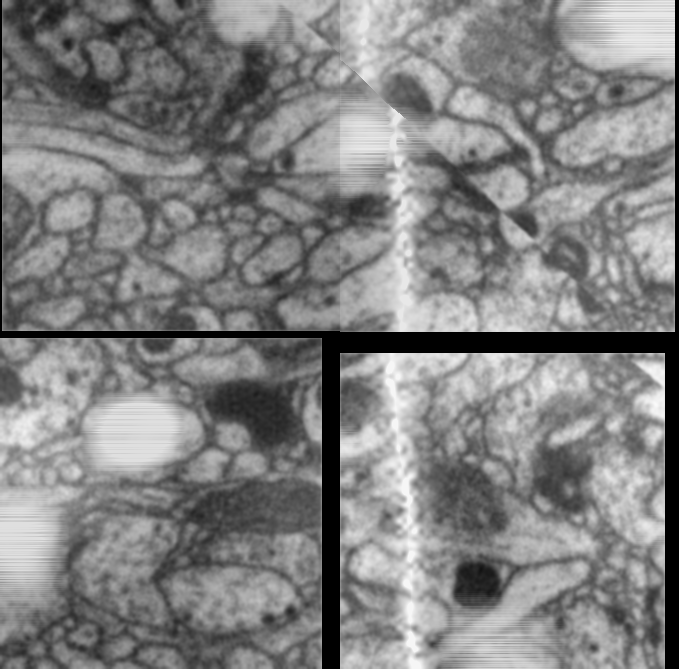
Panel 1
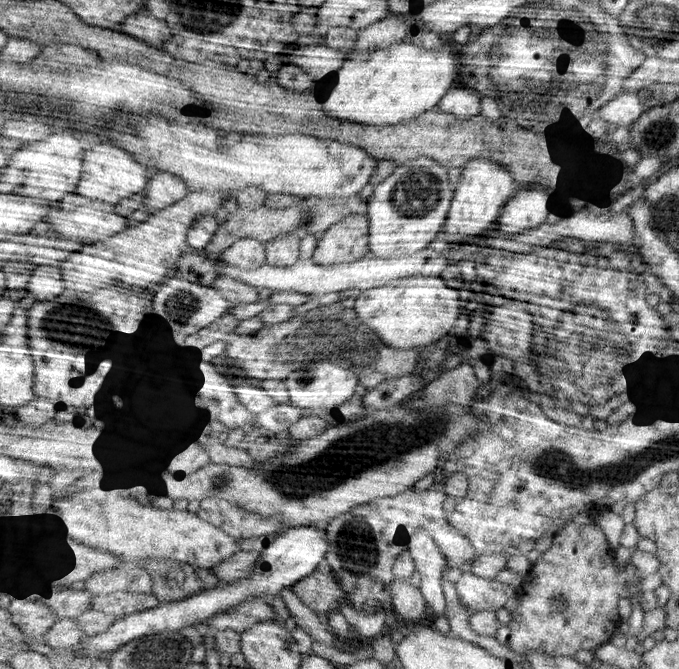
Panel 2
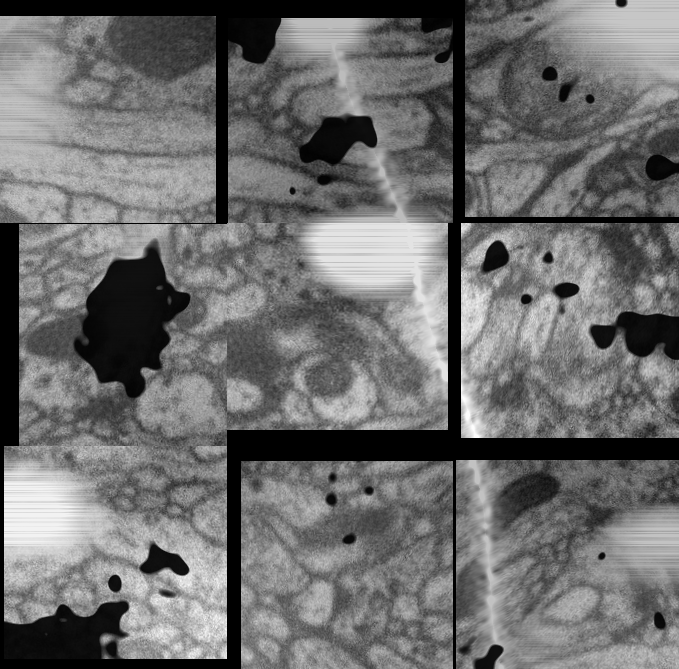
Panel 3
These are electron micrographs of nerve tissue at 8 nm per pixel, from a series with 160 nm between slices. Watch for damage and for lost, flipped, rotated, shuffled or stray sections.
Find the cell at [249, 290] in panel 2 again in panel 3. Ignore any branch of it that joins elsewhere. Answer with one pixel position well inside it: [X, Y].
[205, 276]

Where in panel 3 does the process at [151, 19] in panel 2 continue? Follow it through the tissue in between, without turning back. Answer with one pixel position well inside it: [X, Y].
[87, 92]

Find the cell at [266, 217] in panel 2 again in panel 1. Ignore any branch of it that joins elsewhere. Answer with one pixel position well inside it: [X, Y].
[199, 255]

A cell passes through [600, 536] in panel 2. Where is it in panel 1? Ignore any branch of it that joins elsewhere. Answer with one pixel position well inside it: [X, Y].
[593, 643]

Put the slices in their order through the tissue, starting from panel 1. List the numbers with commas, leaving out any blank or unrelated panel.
1, 3, 2

